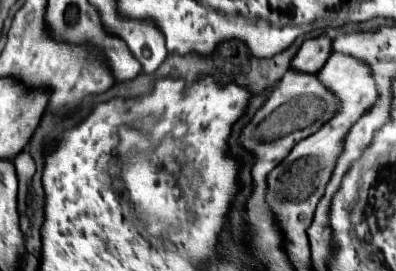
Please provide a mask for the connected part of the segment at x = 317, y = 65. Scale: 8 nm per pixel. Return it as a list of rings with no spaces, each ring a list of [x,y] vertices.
[[[326,36],[306,40],[300,46],[298,54],[292,58],[290,68],[296,72],[308,72],[308,74],[318,72],[324,66],[324,60],[330,56],[328,48],[330,48],[330,38],[326,38]]]

